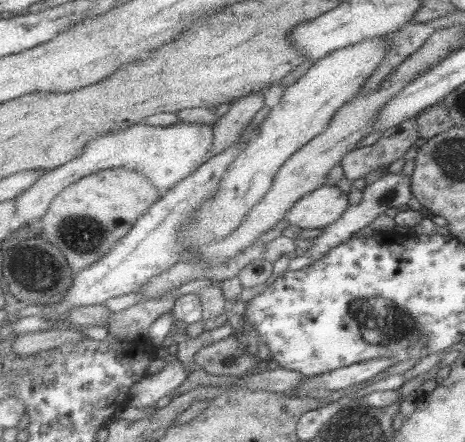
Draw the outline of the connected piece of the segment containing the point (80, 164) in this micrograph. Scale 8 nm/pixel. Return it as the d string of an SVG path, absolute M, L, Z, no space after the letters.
M179 122L171 126L136 124L126 129L111 131L105 136L89 142L83 154L63 164L60 168L44 174L41 180L24 194L16 198L18 226L26 226L29 220L41 219L47 215L48 208L65 188L97 171L111 168L125 168L142 172L163 192L177 187L202 167L212 155L216 133L213 125Z

